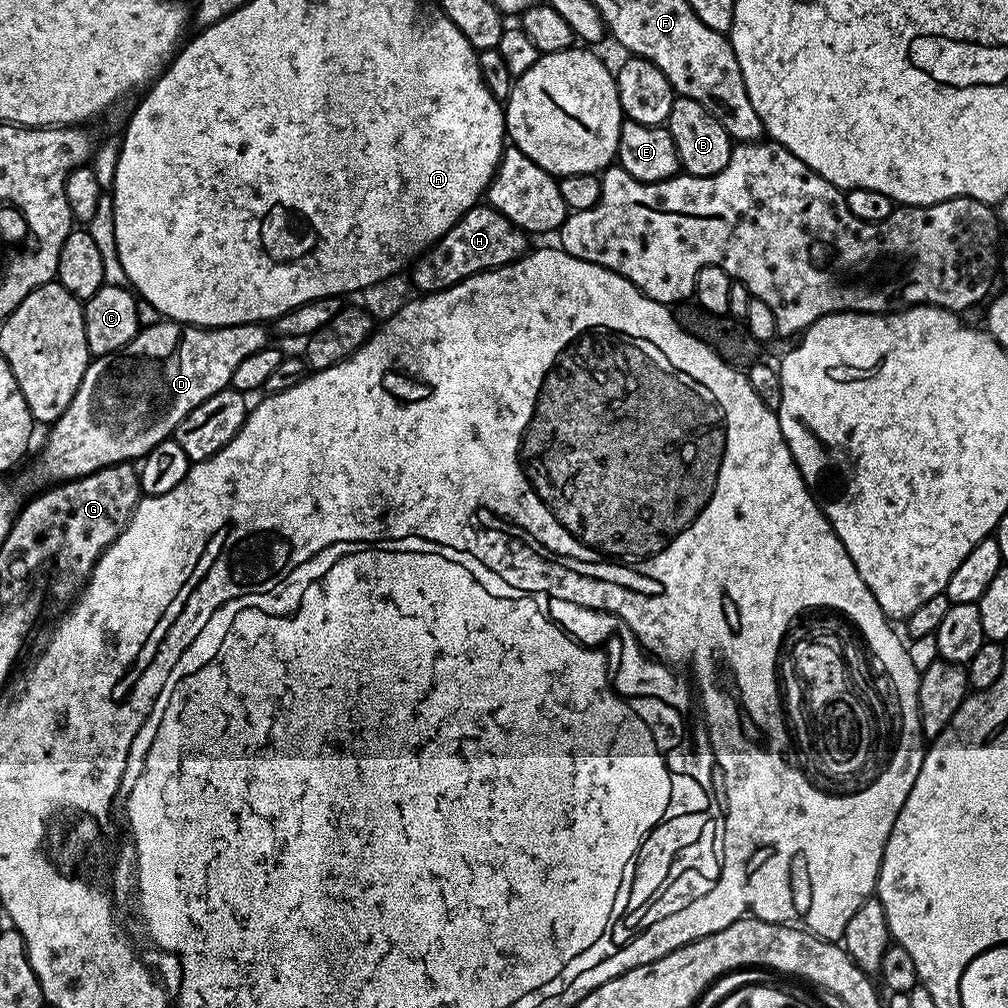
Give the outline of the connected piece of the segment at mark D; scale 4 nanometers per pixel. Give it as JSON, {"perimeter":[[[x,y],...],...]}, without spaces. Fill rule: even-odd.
{"perimeter":[[[161,319],[158,324],[141,327],[136,337],[122,350],[114,354],[97,356],[89,363],[86,374],[62,418],[55,420],[47,429],[48,441],[40,452],[40,465],[28,472],[28,484],[32,490],[43,490],[66,480],[89,476],[115,464],[139,461],[154,446],[169,439],[186,414],[206,398],[214,398],[222,389],[229,387],[234,370],[250,354],[269,347],[268,332],[263,323],[235,324],[221,328],[199,328],[193,324],[179,324]]]}

